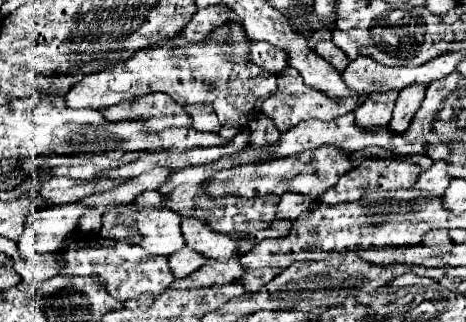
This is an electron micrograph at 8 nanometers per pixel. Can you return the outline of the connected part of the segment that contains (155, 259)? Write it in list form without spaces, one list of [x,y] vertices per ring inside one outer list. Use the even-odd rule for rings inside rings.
[[[95,239],[95,243],[87,241],[83,247],[67,249],[63,257],[67,265],[61,271],[61,275],[99,275],[101,281],[107,285],[107,291],[123,301],[129,297],[137,297],[141,293],[163,293],[175,281],[167,259],[163,255],[151,255],[139,245]]]

